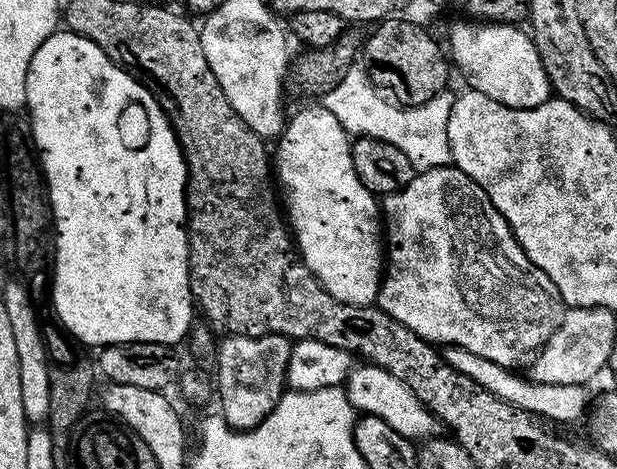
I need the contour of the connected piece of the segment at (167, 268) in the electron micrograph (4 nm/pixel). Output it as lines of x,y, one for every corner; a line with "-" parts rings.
57,31
50,34
40,44
38,51
34,51
34,59
30,59
30,71
26,75
26,113
32,116
30,137
34,142
35,148
38,150
38,161
42,166
42,172
48,187
48,201
52,205
52,219
54,222
54,272
50,278
50,301
52,297
52,305
56,308
56,313
54,313
55,320
59,321
76,338
77,342
85,347
93,347
92,345
96,345
95,347
103,347
105,345
117,345
118,343
134,343
135,341
141,341
142,343
162,343
163,345
171,345
173,347
179,346
179,341
181,344
188,337
189,330
194,323
194,318
192,318
192,313
194,314
194,302
192,300
190,279
188,278
188,230
186,228
188,223
188,165
184,162
184,152
180,150
176,133
172,130
172,124
169,123
167,115
162,111
162,107
156,102
154,95
140,80
133,77
127,69
122,69
116,62
111,61
93,41
77,33

